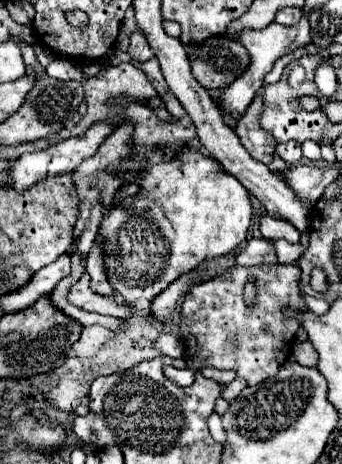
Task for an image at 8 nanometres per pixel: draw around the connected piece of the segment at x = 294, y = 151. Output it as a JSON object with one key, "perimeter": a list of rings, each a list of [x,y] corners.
{"perimeter":[[[288,141],[288,143],[282,143],[276,147],[276,153],[286,161],[286,163],[296,163],[302,159],[302,151],[300,151],[300,145],[298,141]]]}

